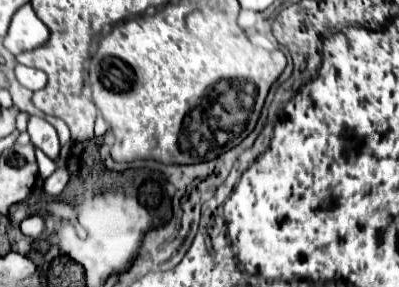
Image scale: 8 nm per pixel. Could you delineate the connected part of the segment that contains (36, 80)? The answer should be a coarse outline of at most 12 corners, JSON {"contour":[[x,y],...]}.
{"contour":[[16,66],[16,78],[28,90],[46,88],[46,74]]}

